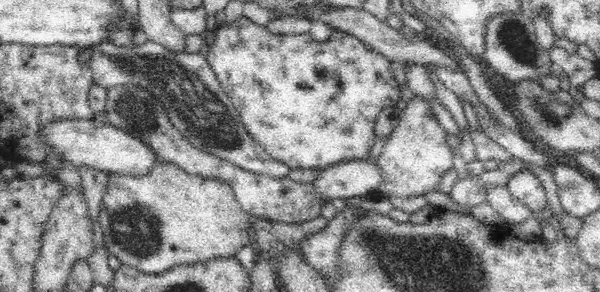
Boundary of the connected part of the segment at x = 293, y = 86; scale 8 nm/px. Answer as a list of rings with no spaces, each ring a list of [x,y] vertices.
[[[247,17],[235,20],[233,24],[223,23],[217,29],[215,35],[210,37],[210,48],[207,52],[207,63],[212,67],[221,88],[228,94],[233,107],[239,112],[241,121],[247,132],[271,155],[271,158],[285,163],[291,169],[327,168],[328,166],[352,160],[363,160],[372,158],[370,154],[371,146],[375,142],[374,131],[375,122],[379,114],[389,106],[401,99],[399,84],[393,78],[391,64],[387,57],[375,51],[371,46],[361,42],[361,40],[345,34],[343,32],[332,31],[333,38],[325,42],[315,42],[310,34],[299,34],[299,36],[278,36],[271,34],[266,26],[259,26]]]

